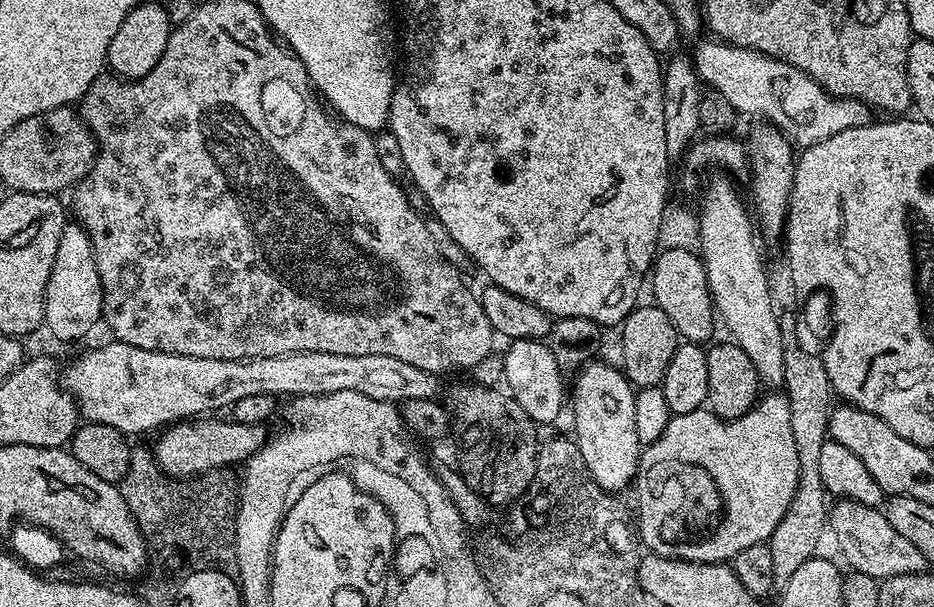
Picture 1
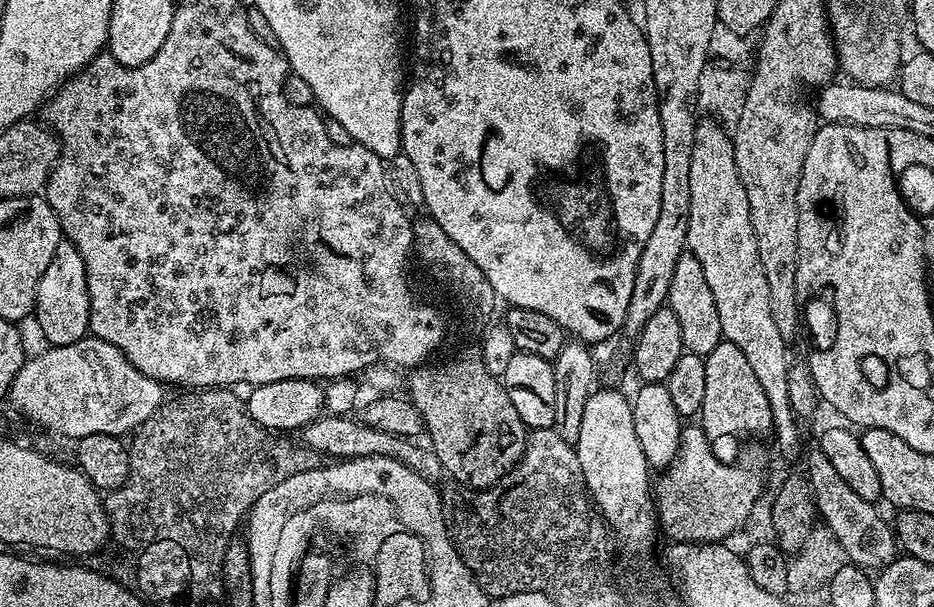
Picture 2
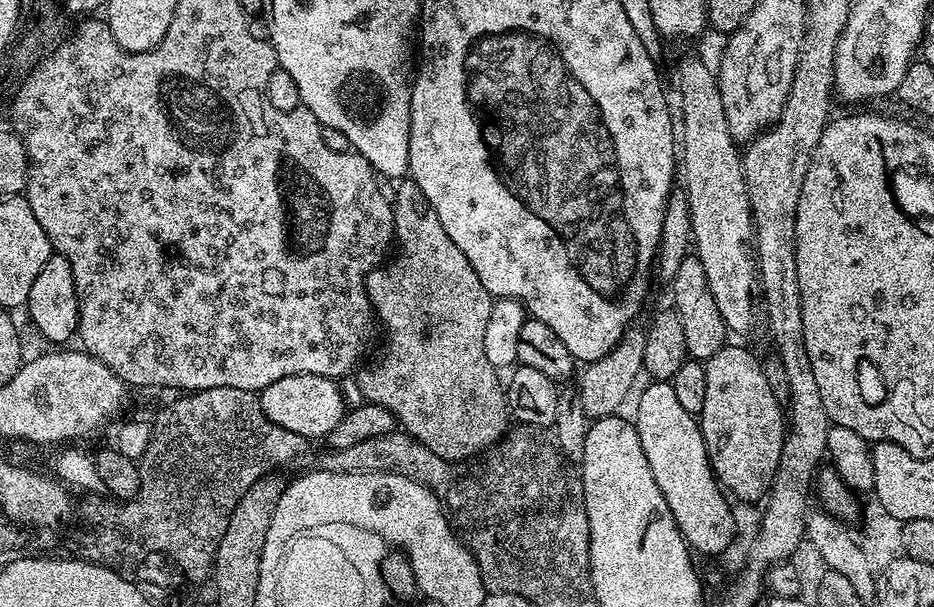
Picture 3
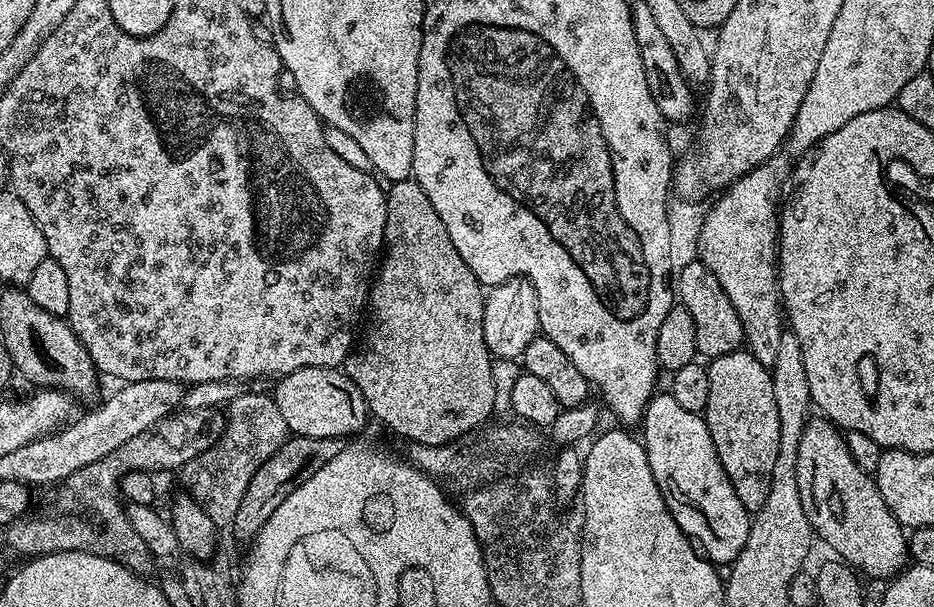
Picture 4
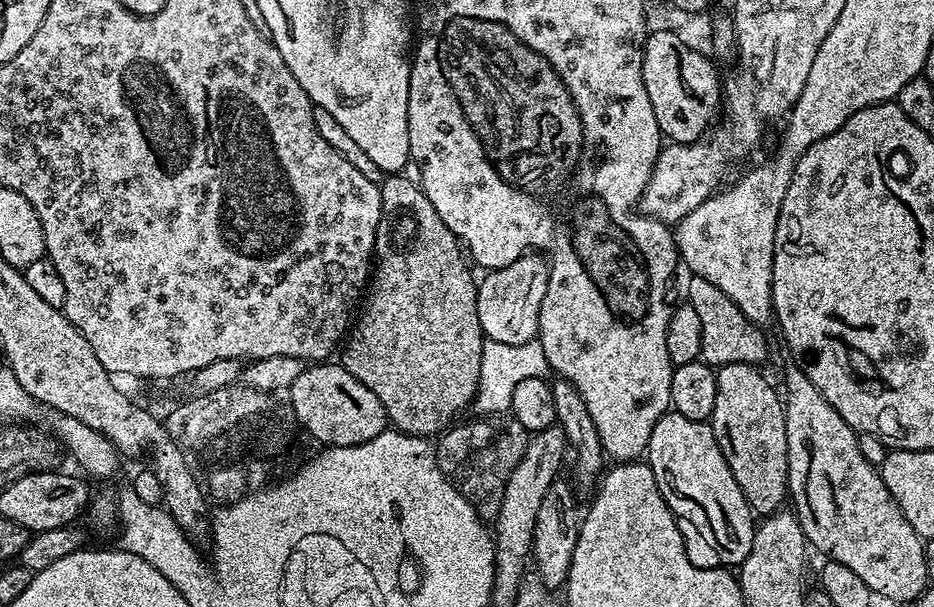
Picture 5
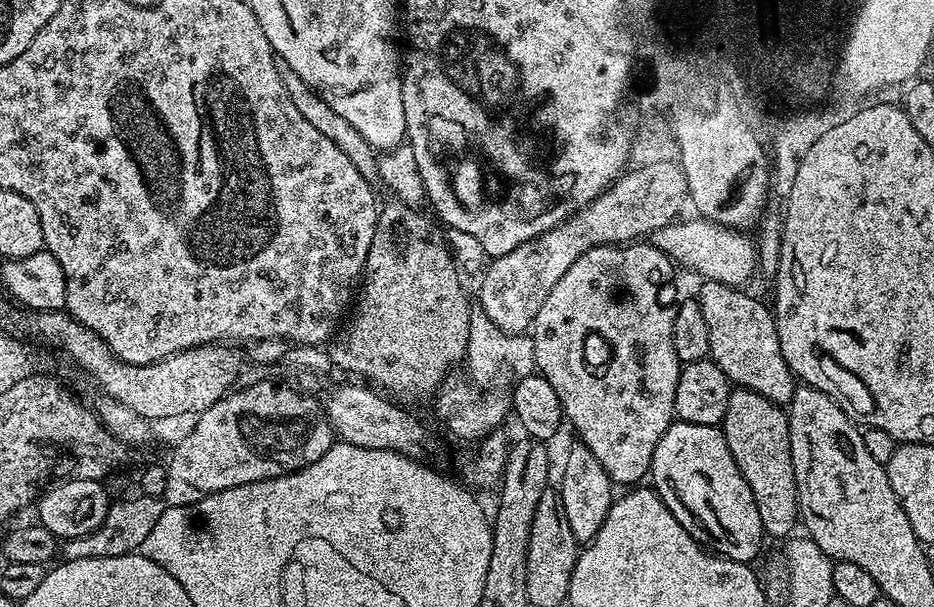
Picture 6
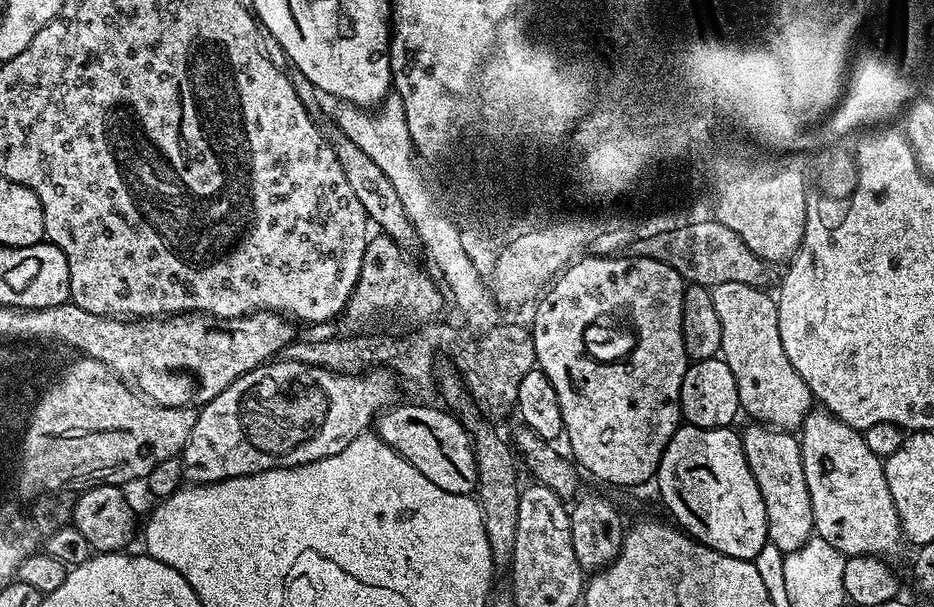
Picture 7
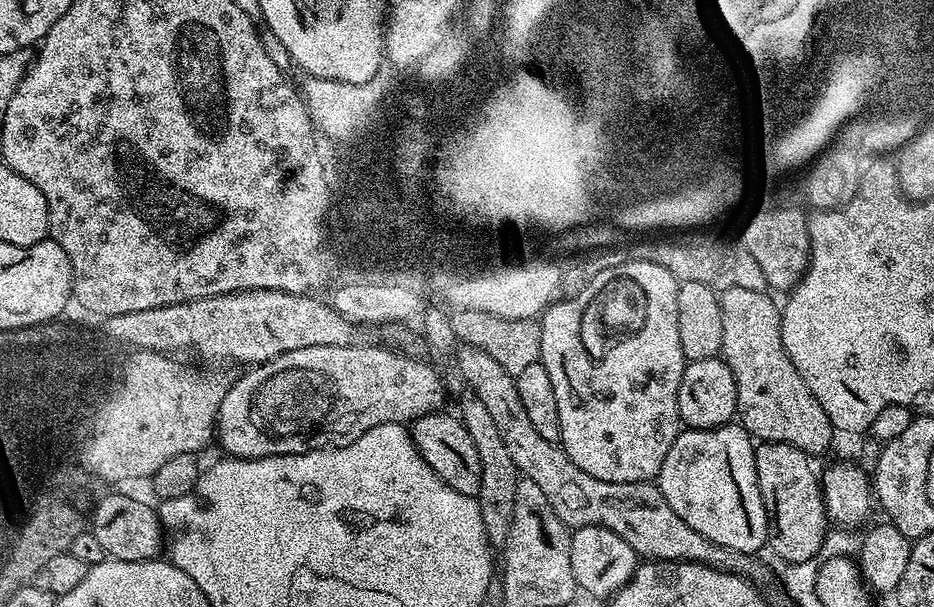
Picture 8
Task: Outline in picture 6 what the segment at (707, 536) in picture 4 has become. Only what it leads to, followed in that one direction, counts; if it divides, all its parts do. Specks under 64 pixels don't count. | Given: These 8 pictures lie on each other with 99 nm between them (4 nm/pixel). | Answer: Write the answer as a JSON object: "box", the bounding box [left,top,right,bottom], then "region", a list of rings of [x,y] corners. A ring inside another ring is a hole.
{"box":[650,422,766,564],"region":[[[673,422],[658,441],[658,450],[654,450],[650,484],[660,495],[660,501],[670,510],[670,514],[678,518],[680,525],[695,540],[727,560],[737,560],[743,564],[755,561],[755,556],[760,552],[760,539],[765,539],[766,536],[762,518],[758,518],[754,494],[734,462],[734,454],[730,454],[730,446],[726,446],[726,438],[719,427]]]}

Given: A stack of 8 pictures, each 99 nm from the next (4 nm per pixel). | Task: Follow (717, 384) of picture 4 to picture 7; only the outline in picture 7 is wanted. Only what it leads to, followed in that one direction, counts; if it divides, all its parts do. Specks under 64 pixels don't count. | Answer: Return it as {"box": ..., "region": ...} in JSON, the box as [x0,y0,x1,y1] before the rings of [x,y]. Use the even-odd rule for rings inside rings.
{"box":[740,422,814,554],"region":[[[759,422],[749,425],[748,429],[743,429],[740,441],[750,474],[754,474],[754,482],[758,482],[758,490],[766,506],[768,544],[776,547],[778,553],[785,554],[802,547],[814,536],[814,514],[811,512],[810,491],[803,473],[800,441],[791,431],[783,428],[773,428],[770,424]]]}

